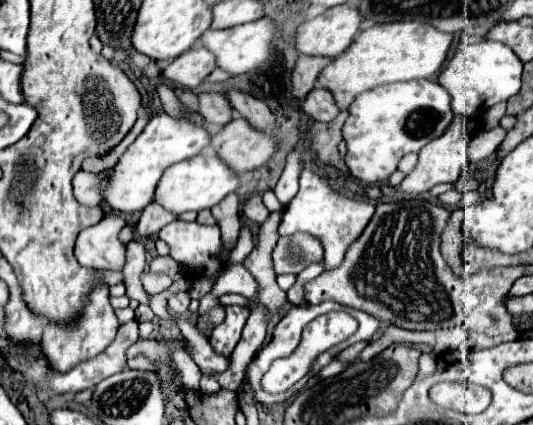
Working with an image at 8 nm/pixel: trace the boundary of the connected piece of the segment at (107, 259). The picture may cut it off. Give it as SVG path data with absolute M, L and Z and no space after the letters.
M109 213L93 227L79 233L75 243L75 257L83 267L95 269L123 269L125 243L119 239L119 231L127 221L119 213Z

